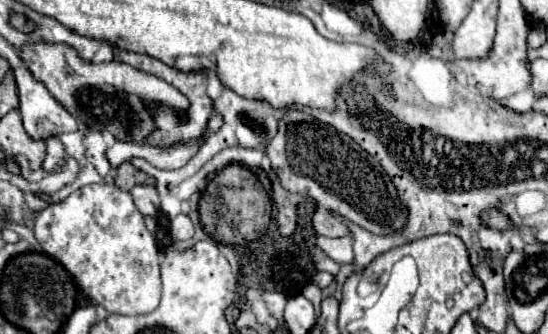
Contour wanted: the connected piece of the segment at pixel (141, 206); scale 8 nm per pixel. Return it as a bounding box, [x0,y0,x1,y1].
[131,185,161,217]

